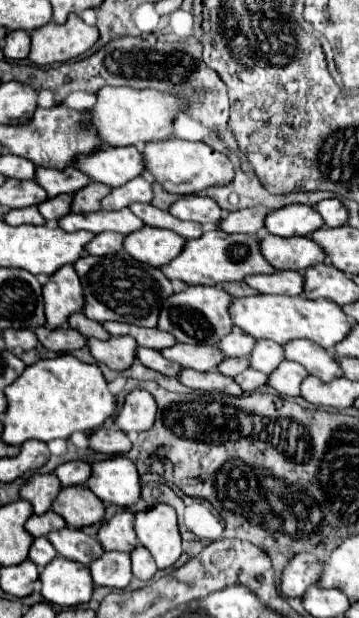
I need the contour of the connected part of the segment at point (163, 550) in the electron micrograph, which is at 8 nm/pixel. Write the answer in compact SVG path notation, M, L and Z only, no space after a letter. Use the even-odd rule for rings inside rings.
M158 503L152 509L138 511L134 521L140 543L152 553L158 569L170 569L182 555L182 537L176 511Z

